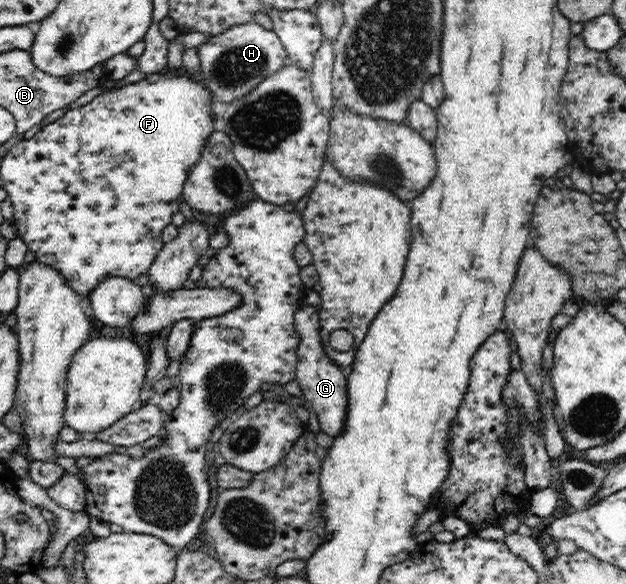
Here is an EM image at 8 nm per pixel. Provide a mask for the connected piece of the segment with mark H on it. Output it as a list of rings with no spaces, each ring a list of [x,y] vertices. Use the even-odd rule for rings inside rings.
[[[255,22],[234,25],[226,32],[209,38],[197,47],[196,53],[200,61],[200,81],[207,94],[211,94],[212,103],[223,105],[251,93],[266,77],[279,71],[288,56],[278,35]]]

